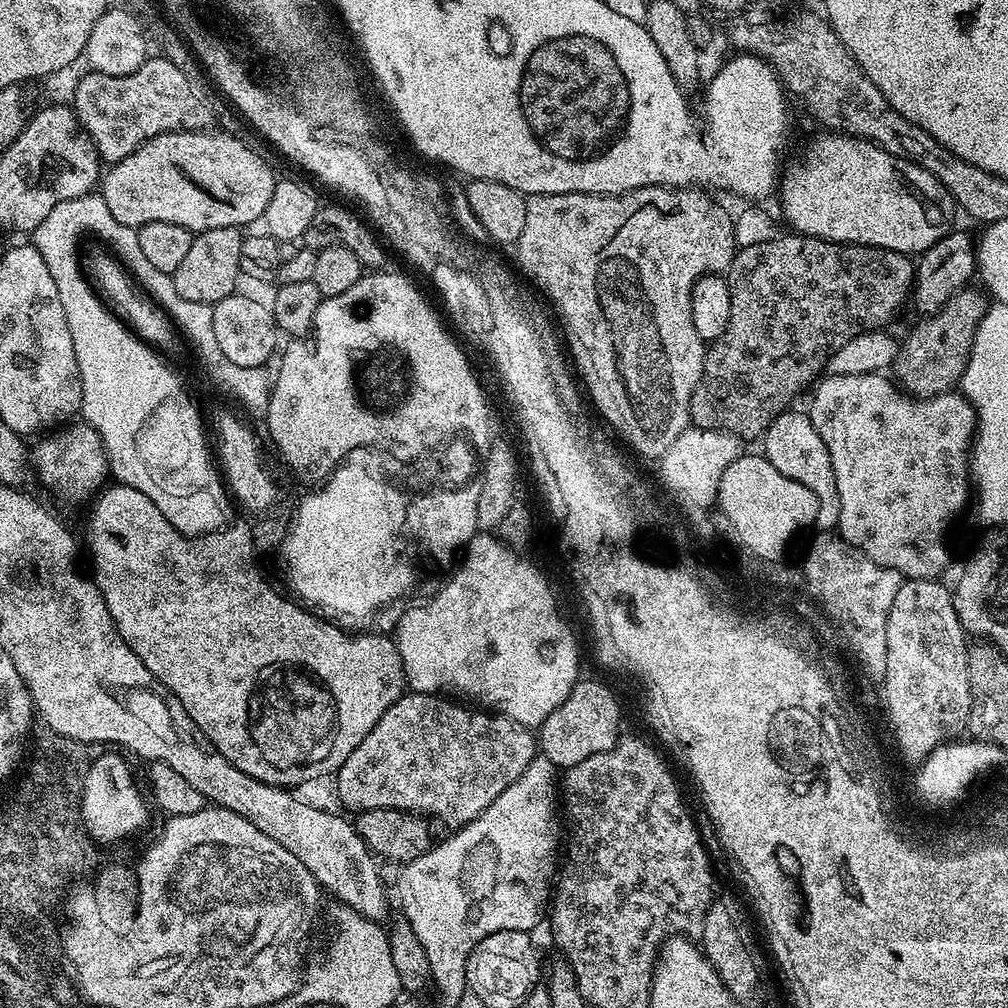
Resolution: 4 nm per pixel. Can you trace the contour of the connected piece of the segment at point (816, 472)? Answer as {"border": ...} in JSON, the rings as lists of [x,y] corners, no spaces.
{"border":[[[785,410],[773,420],[762,437],[762,454],[774,466],[774,470],[786,474],[786,478],[794,478],[794,482],[802,482],[814,498],[818,498],[818,514],[815,527],[820,530],[832,530],[840,522],[840,503],[838,502],[838,482],[834,478],[834,466],[830,462],[830,454],[826,450],[826,442],[822,442],[818,430],[814,430],[814,422],[803,411]]]}

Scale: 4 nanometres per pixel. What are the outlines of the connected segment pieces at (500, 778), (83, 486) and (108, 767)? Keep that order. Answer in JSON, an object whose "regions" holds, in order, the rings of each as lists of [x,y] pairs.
{"regions":[[[[409,691],[401,696],[337,769],[334,781],[341,802],[354,812],[382,808],[415,812],[433,821],[441,820],[448,830],[461,828],[478,818],[530,766],[538,754],[538,740],[533,729],[510,718],[491,710],[463,708],[460,704],[463,703],[426,692]]],[[[72,422],[36,442],[30,448],[31,471],[34,476],[36,472],[41,486],[49,488],[58,499],[69,500],[72,504],[80,504],[83,500],[88,502],[105,487],[104,479],[110,476],[108,455],[104,452],[100,436],[90,425]]],[[[108,750],[103,754],[97,755],[95,759],[89,763],[80,792],[80,812],[79,819],[82,821],[82,827],[89,837],[97,845],[100,844],[116,844],[119,840],[124,840],[127,836],[132,836],[144,823],[148,820],[148,808],[144,805],[144,800],[140,797],[140,792],[136,789],[136,780],[132,777],[132,768],[123,760],[115,751]]]]}

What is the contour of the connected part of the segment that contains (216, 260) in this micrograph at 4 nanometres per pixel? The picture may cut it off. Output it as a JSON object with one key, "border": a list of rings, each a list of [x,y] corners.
{"border":[[[215,228],[205,232],[195,233],[192,237],[192,245],[186,254],[185,260],[179,264],[178,270],[170,274],[172,280],[171,291],[183,302],[202,302],[203,304],[216,304],[222,298],[233,295],[237,291],[236,279],[242,276],[242,253],[245,241],[240,240],[242,235],[239,228]]]}

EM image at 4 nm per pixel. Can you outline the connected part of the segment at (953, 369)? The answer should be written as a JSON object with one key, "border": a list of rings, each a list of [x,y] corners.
{"border":[[[961,290],[920,323],[899,345],[892,365],[901,389],[917,399],[940,396],[955,387],[965,372],[972,353],[974,334],[988,309],[988,302],[974,292]]]}

